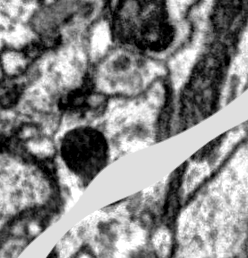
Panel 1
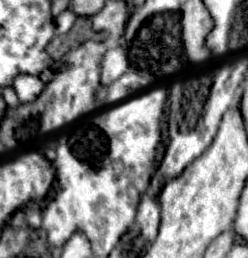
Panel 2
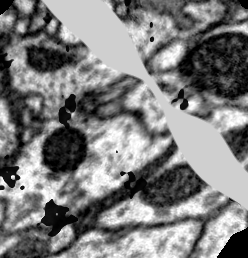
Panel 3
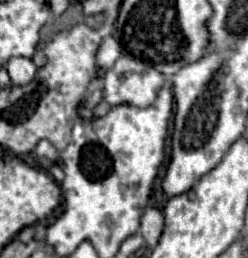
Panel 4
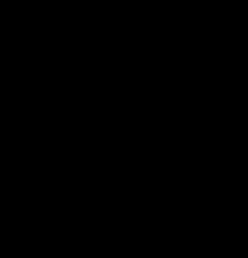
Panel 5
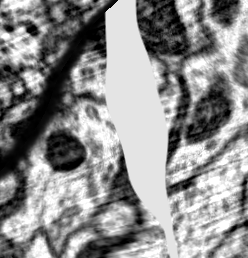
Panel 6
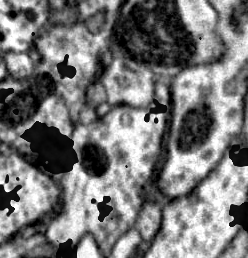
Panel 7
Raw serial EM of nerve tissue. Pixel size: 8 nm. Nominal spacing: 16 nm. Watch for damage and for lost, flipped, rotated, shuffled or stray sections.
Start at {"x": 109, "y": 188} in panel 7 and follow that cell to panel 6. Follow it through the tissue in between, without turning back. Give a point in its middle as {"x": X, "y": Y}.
{"x": 81, "y": 156}

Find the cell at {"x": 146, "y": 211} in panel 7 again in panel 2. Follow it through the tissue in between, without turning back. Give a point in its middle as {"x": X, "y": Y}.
{"x": 150, "y": 216}

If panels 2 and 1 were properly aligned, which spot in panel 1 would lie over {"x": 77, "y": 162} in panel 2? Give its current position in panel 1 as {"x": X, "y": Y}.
{"x": 74, "y": 170}

